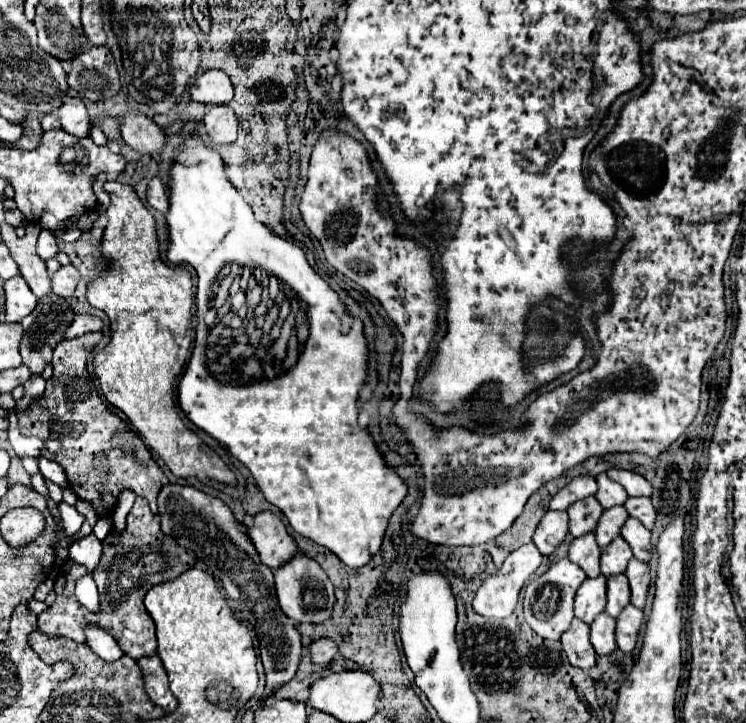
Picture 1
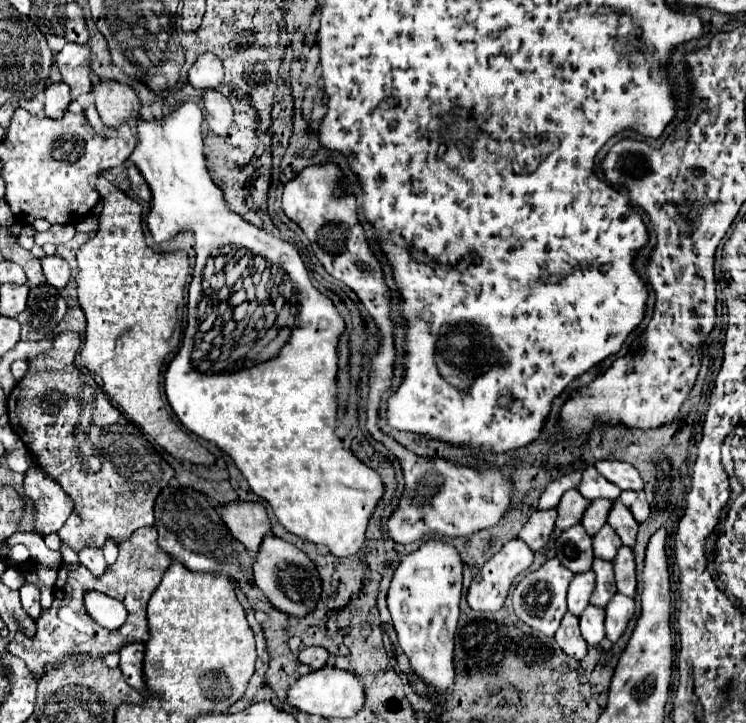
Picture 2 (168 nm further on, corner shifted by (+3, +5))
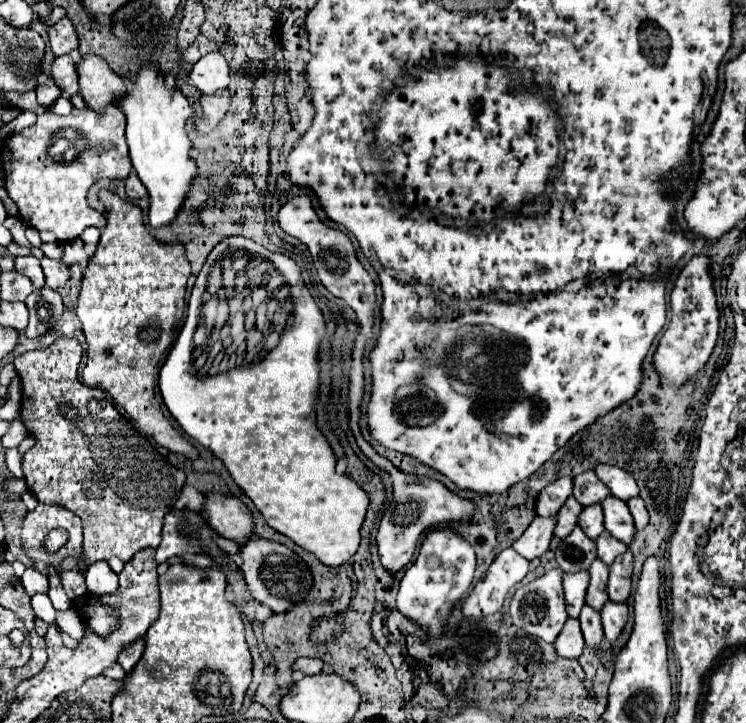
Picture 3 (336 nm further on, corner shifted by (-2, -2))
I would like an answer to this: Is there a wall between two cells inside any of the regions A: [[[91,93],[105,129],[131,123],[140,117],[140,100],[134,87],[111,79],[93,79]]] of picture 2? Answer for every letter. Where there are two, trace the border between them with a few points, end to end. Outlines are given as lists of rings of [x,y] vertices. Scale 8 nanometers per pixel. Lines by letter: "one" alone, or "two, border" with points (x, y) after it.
A: one

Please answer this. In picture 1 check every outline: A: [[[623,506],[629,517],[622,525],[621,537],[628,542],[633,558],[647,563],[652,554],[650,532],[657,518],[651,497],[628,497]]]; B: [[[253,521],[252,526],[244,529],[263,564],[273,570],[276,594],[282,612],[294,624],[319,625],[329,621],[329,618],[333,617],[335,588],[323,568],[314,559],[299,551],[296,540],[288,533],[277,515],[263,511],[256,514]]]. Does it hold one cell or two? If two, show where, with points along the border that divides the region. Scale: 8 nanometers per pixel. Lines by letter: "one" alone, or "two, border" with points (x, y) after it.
A: two, border (629, 517), (635, 517), (650, 530)
B: two, border (301, 553), (298, 553), (284, 565), (278, 566), (273, 571)

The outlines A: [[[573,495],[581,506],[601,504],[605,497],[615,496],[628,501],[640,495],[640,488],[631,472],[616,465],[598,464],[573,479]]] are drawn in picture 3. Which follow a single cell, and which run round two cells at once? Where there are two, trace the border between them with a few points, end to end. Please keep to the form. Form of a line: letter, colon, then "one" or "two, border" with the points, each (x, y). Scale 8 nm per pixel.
A: two, border (593, 469), (595, 475), (608, 488), (611, 494)

